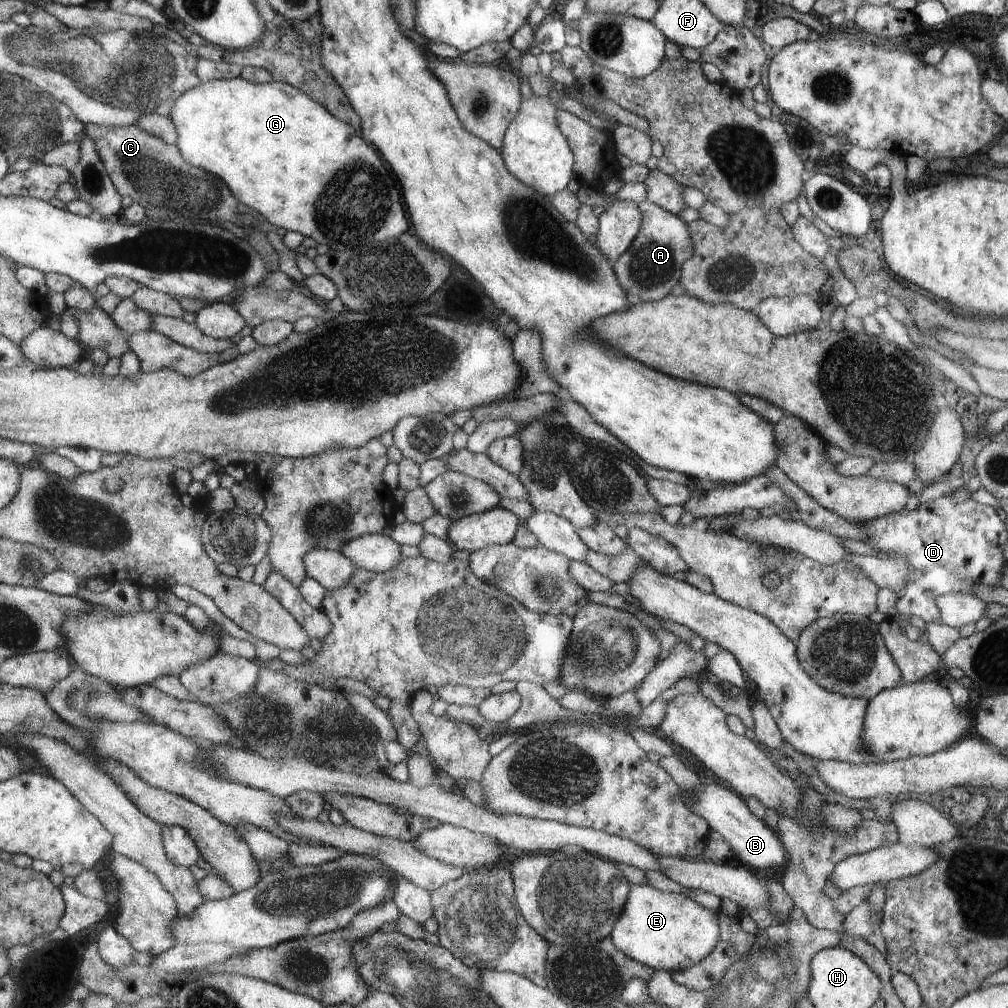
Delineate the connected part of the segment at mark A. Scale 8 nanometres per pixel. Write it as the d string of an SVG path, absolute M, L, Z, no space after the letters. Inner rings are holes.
M646 200L640 202L639 207L643 216L640 230L631 246L617 257L611 267L627 294L637 296L639 300L661 300L671 288L676 288L681 265L692 254L691 234L687 223L677 215Z

